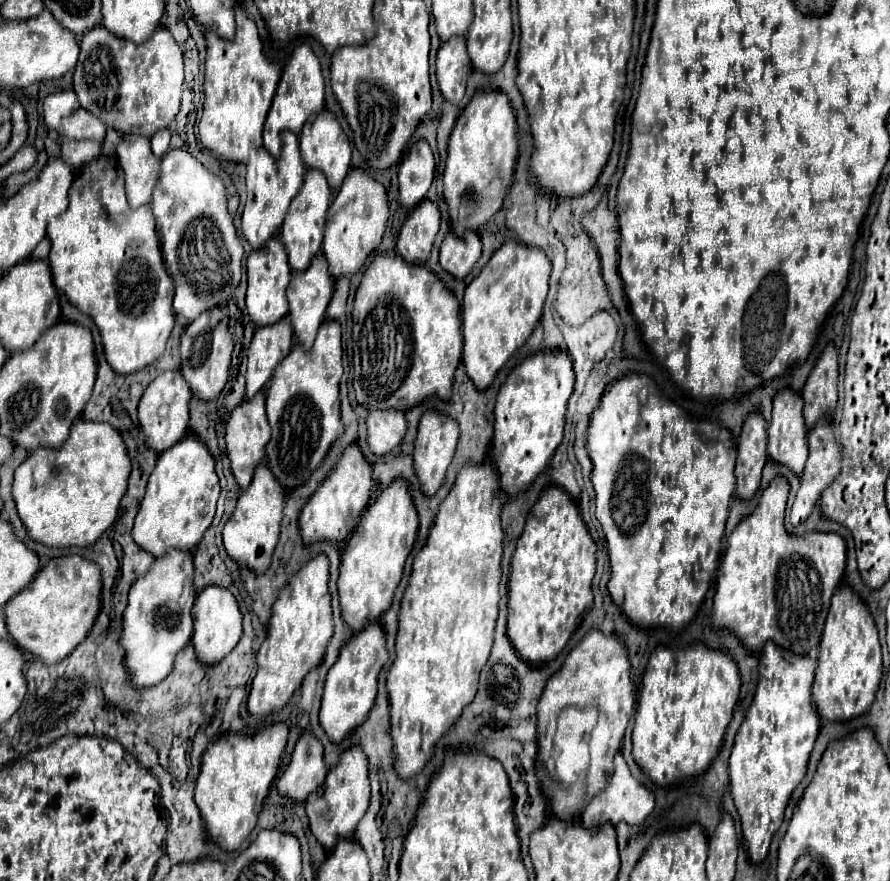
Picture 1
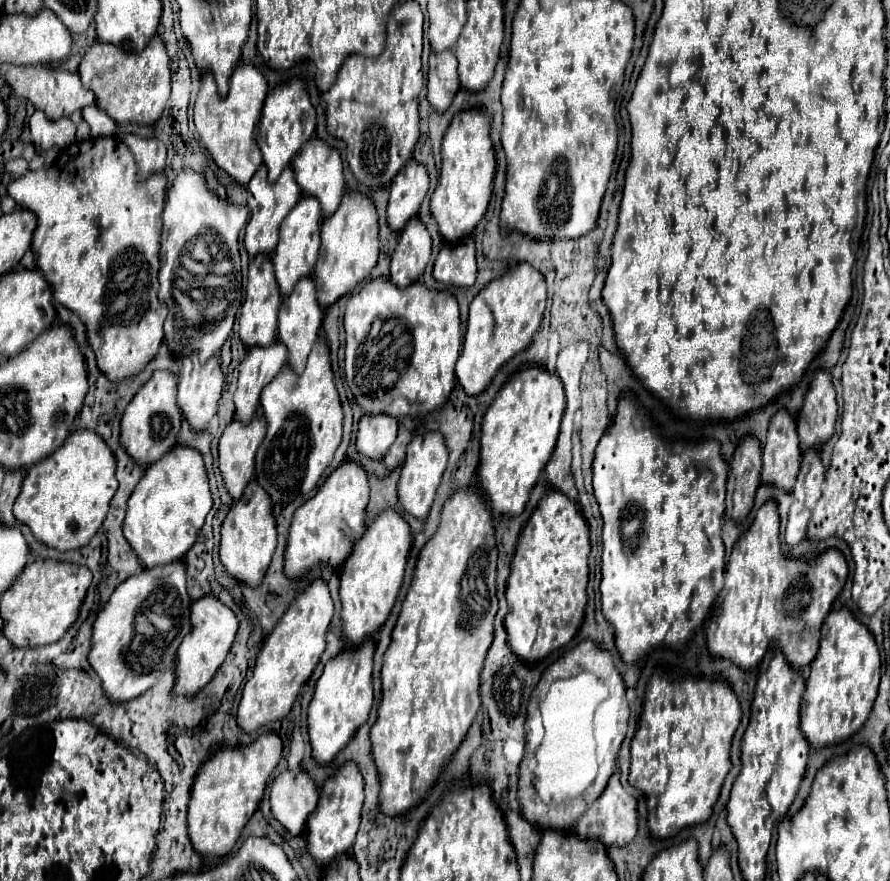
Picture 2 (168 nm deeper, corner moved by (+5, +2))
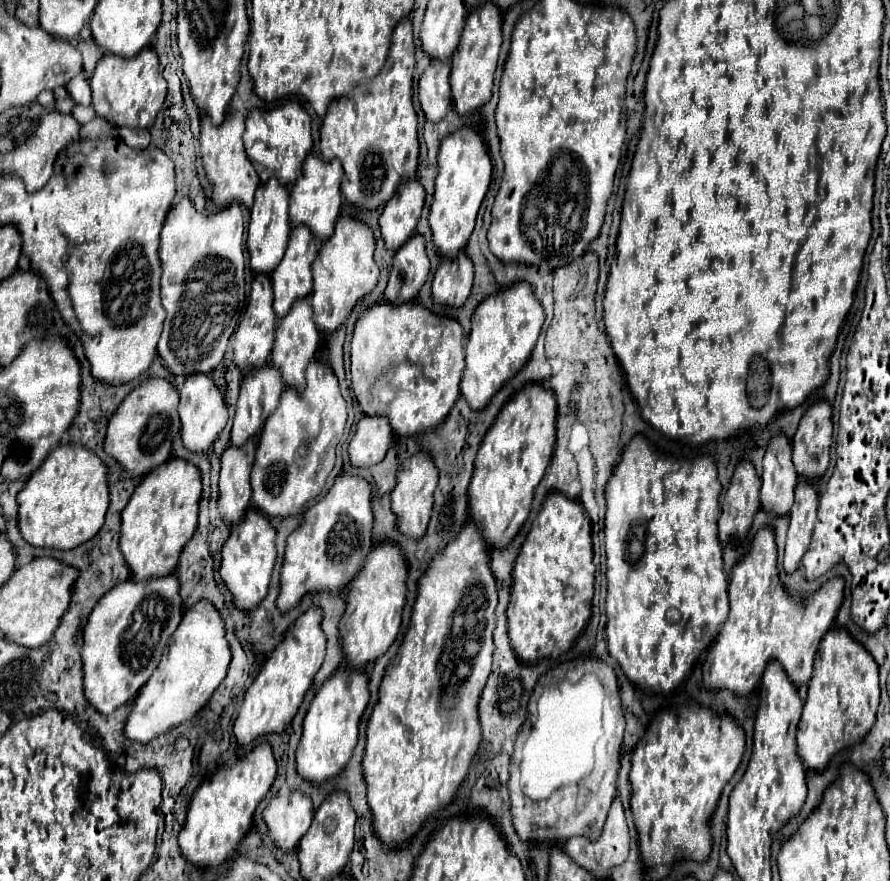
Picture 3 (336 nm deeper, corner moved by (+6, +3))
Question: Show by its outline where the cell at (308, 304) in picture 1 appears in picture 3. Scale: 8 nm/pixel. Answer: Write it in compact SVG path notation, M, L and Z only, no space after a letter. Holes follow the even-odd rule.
M300 298L292 304L290 312L280 320L278 330L276 330L276 340L274 340L274 350L272 350L272 364L276 364L282 372L282 380L290 388L304 388L306 380L306 366L314 358L316 348L320 342L320 330L314 324L312 318L312 306L308 298Z

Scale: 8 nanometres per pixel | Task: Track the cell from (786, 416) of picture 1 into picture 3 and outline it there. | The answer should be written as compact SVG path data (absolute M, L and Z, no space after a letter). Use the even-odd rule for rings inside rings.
M784 434L770 440L762 466L762 508L772 514L788 514L798 474L792 464L790 440Z

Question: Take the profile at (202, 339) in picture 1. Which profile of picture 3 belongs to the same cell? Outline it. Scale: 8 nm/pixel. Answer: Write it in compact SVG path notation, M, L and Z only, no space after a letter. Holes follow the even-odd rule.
M202 372L186 376L178 392L180 392L178 412L180 412L180 422L182 422L182 430L180 430L182 442L192 452L208 452L210 444L216 440L218 432L226 426L226 420L228 420L228 410L224 406L224 394L216 388L214 380Z

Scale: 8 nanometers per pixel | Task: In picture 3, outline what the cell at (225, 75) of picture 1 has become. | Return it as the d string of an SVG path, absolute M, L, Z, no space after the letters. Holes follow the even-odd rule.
M228 110L226 118L220 126L214 126L210 122L210 116L202 114L200 116L200 150L202 150L202 162L208 180L214 184L212 190L212 200L218 206L228 206L228 204L246 204L248 208L254 202L254 192L258 188L258 172L252 164L252 160L246 156L244 144L242 144L242 134L246 126L246 116L238 110Z

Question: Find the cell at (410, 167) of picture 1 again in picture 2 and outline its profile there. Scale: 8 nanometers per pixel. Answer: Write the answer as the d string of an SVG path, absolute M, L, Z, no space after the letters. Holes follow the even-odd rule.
M411 159L403 169L399 169L395 181L391 183L391 195L387 205L387 223L395 233L399 233L403 225L407 225L413 215L417 215L419 205L427 195L427 189L429 175L421 163Z

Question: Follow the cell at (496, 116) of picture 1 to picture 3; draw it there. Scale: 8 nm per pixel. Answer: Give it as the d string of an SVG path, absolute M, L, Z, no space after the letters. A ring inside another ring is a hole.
M464 126L452 134L448 134L442 140L440 154L438 154L438 176L436 176L436 192L430 206L430 228L432 238L440 254L444 256L456 256L468 242L474 224L476 214L480 210L480 204L488 192L492 176L492 164L486 150L484 140L478 136L478 132L470 126Z

